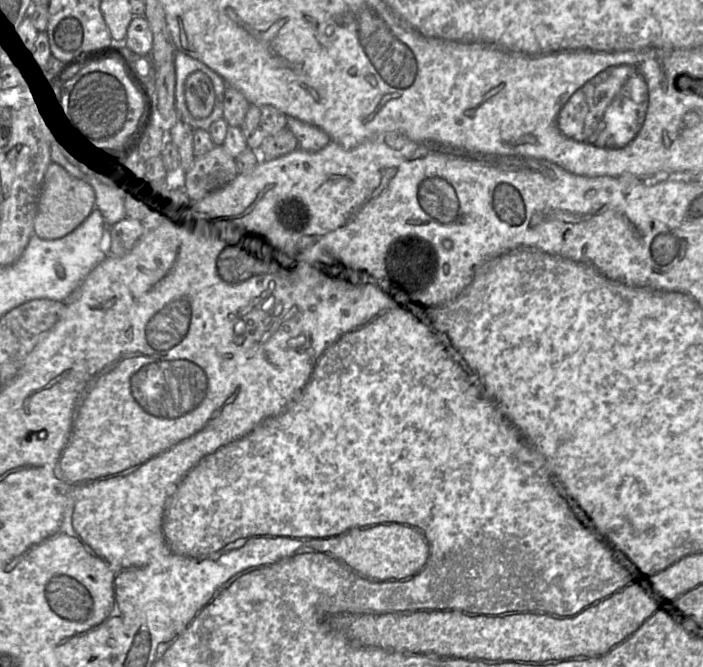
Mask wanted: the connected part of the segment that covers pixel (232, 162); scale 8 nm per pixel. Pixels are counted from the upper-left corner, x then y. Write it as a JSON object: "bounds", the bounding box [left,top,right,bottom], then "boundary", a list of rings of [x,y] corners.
{"bounds":[184,145,238,199],"boundary":[[[223,145],[195,157],[191,169],[185,173],[184,185],[193,199],[220,189],[238,175],[236,160]]]}

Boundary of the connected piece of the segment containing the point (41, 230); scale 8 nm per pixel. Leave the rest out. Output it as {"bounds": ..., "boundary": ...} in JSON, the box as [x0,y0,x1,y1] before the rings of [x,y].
{"bounds":[34,166,95,240],"boundary":[[[48,166],[34,220],[35,234],[45,240],[59,239],[76,229],[95,208],[95,193],[90,185],[72,177],[61,166]]]}

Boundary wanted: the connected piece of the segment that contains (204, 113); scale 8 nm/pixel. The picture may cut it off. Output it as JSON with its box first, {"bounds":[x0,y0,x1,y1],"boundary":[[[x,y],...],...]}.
{"bounds":[185,71,216,118],"boundary":[[[202,71],[191,73],[185,84],[185,100],[194,118],[208,117],[216,103],[211,79]]]}

